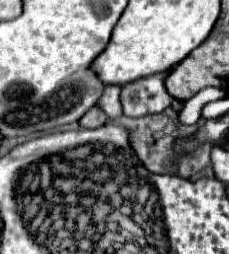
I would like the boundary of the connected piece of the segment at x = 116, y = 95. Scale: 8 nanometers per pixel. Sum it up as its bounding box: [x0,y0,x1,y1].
[96,86,122,120]

